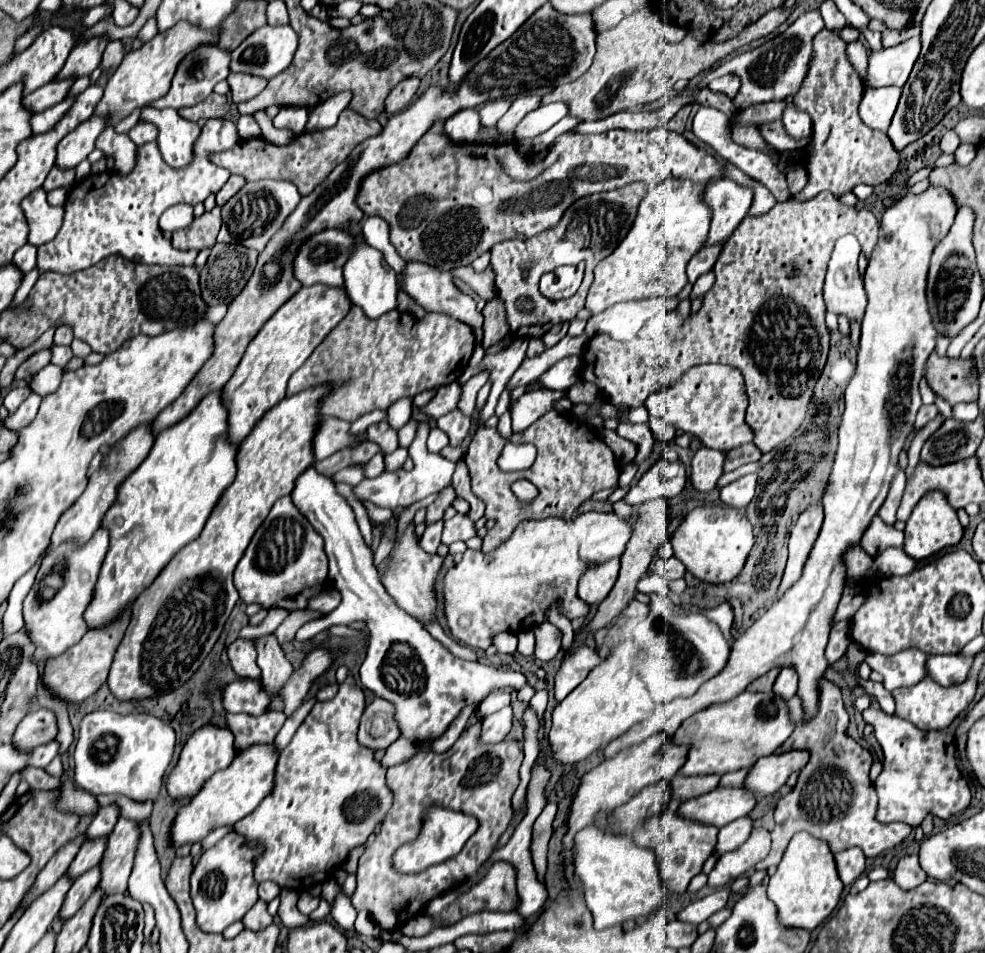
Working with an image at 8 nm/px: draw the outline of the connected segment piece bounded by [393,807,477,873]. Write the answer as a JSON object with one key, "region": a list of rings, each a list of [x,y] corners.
{"region":[[[431,807],[427,811],[427,817],[425,817],[425,823],[423,823],[419,837],[413,843],[407,843],[401,849],[397,849],[397,853],[393,857],[395,867],[401,873],[417,873],[417,871],[427,869],[429,865],[451,859],[461,851],[461,847],[475,833],[475,829],[477,829],[477,823],[469,815],[455,813],[455,811],[449,811],[449,809],[441,809],[441,807]]]}

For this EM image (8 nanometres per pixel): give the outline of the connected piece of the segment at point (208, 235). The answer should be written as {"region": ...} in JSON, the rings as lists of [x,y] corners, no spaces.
{"region":[[[215,207],[213,211],[205,211],[201,217],[195,217],[193,223],[185,229],[179,229],[173,233],[171,243],[177,249],[205,249],[215,245],[215,237],[221,227],[221,207]]]}

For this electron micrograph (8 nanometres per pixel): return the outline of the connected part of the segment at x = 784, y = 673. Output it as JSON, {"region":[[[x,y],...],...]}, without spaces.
{"region":[[[783,667],[779,675],[783,677],[783,681],[775,681],[773,693],[783,701],[789,701],[797,693],[797,673],[791,667]]]}

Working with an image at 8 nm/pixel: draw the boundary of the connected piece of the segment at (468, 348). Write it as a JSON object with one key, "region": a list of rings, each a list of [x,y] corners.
{"region":[[[351,305],[351,311],[311,353],[303,369],[291,377],[287,395],[327,385],[331,393],[321,399],[319,411],[353,423],[359,411],[389,409],[403,397],[457,381],[469,365],[473,345],[473,329],[443,313],[429,311],[419,319],[413,313],[393,309],[383,317],[369,319],[363,309]]]}

